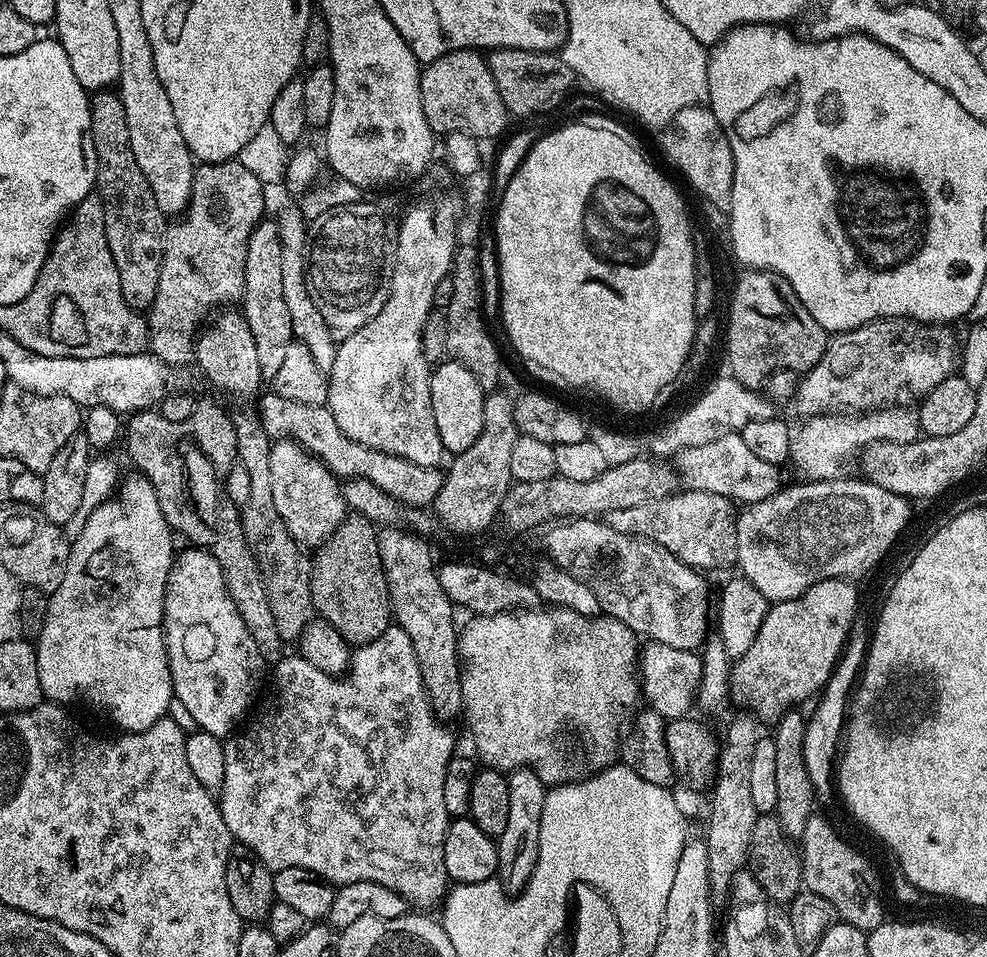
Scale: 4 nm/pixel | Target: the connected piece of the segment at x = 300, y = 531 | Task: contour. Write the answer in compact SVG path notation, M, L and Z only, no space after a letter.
M280 438L273 443L270 450L270 487L274 489L274 506L278 506L282 522L286 522L286 530L290 530L290 534L302 546L323 544L344 521L346 505L341 481L321 460L293 439Z

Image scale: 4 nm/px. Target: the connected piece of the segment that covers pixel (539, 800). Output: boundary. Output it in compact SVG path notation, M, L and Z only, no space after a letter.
M517 768L507 773L507 777L510 786L510 814L506 821L506 830L502 830L496 840L496 870L501 889L508 894L519 894L528 885L528 879L534 874L534 866L538 862L538 834L546 785L540 781L538 774L528 768Z

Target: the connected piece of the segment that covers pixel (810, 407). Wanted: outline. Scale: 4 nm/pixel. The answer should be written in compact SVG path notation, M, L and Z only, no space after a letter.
M885 318L872 320L849 332L835 333L829 339L826 350L818 363L803 373L798 393L798 405L805 417L836 414L841 410L851 410L859 414L875 410L893 403L899 392L909 388L923 394L934 390L938 382L953 375L958 364L958 340L948 333L947 327L939 324L921 324L919 320L907 318Z

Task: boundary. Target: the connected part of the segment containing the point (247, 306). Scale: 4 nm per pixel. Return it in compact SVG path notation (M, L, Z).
M272 218L260 221L250 234L246 250L246 278L242 297L242 315L254 334L254 346L258 350L258 366L265 381L272 381L274 374L282 367L286 350L294 342L290 326L289 311L282 298L282 243L279 238L279 226Z

